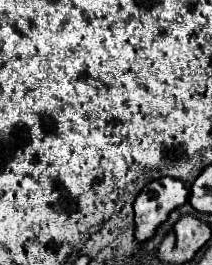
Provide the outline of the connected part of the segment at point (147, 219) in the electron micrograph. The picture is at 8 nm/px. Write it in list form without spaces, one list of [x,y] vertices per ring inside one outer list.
[[[161,177],[151,181],[135,199],[135,237],[137,241],[147,241],[153,237],[155,229],[167,219],[167,215],[183,205],[189,191],[181,179]]]

